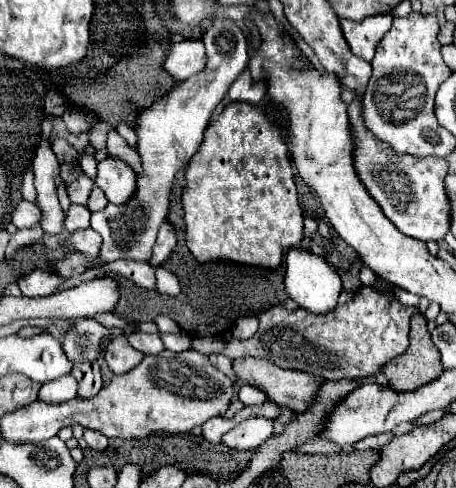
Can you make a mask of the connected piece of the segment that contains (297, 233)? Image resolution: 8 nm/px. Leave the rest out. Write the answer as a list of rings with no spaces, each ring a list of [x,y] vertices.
[[[247,102],[241,104],[229,104],[219,118],[205,130],[205,138],[203,144],[199,146],[199,150],[195,152],[195,156],[189,160],[189,168],[185,170],[185,180],[187,180],[187,188],[183,192],[183,210],[185,210],[185,226],[187,226],[187,234],[185,234],[185,242],[187,248],[191,250],[191,254],[199,260],[199,262],[209,262],[209,260],[231,260],[231,262],[239,262],[239,264],[249,264],[249,266],[257,266],[263,270],[277,270],[283,254],[293,248],[299,246],[303,240],[303,212],[299,208],[299,198],[297,198],[297,186],[295,186],[295,176],[291,170],[291,162],[287,156],[287,144],[283,142],[281,134],[277,132],[277,128],[267,120],[267,116],[259,110],[253,108]]]

